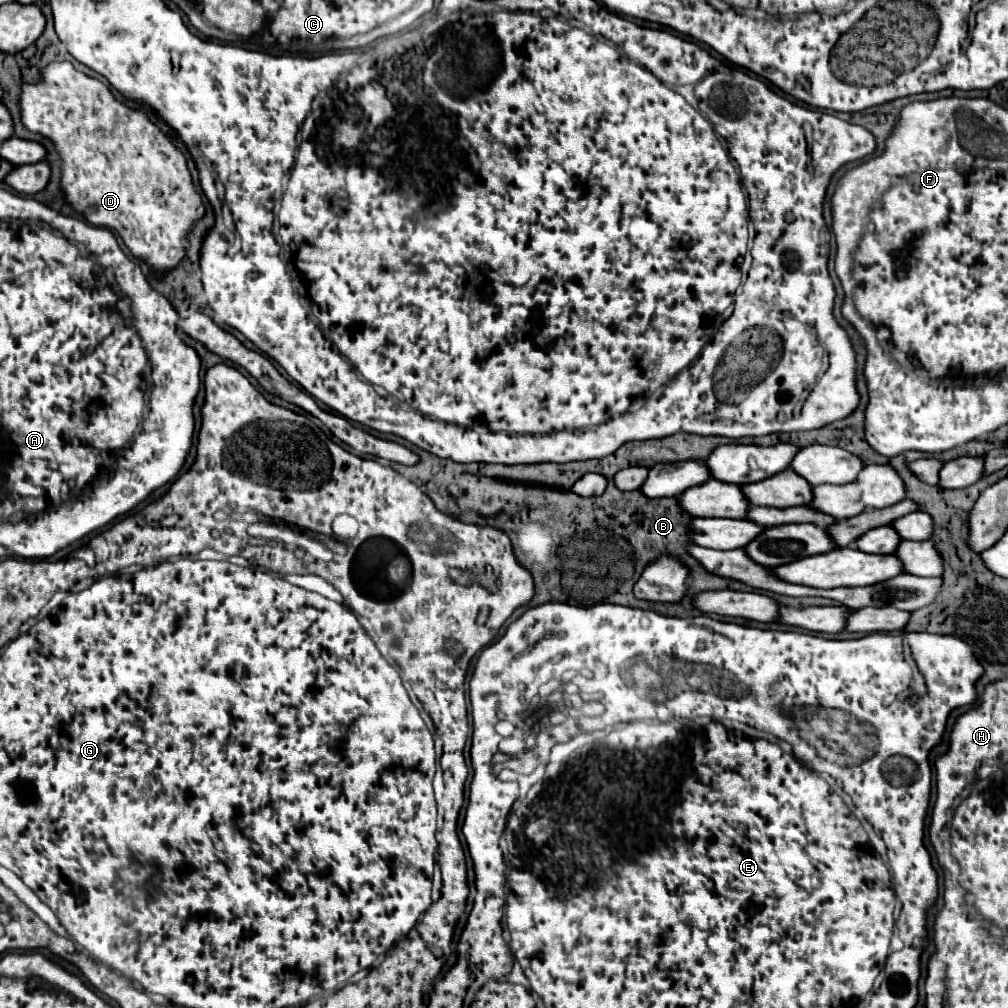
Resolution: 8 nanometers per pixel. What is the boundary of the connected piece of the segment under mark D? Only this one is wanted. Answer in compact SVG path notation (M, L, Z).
M70 62L48 64L42 70L42 80L24 88L20 108L26 110L22 114L22 122L28 130L40 132L54 140L64 160L60 186L66 200L82 212L90 224L116 228L132 254L144 258L158 276L180 264L184 258L184 236L190 232L192 222L202 218L204 204L194 190L184 154L150 122L142 110L124 106L112 96L106 84L78 72Z

